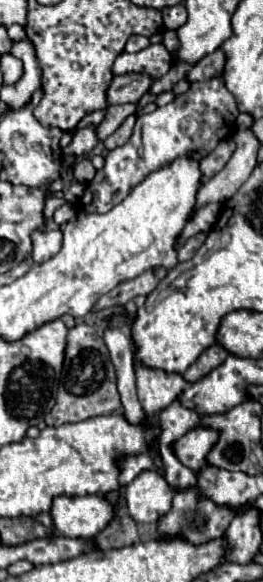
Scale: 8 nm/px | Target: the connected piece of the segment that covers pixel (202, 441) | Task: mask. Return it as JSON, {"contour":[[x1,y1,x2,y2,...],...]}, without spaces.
{"contour":[[195,427,173,443,173,451,185,467,197,473,205,463,205,455,209,453,215,441,217,441,217,433,213,433,213,429]]}

